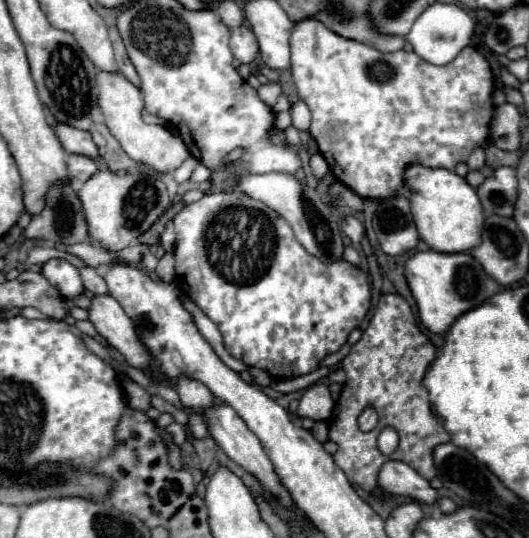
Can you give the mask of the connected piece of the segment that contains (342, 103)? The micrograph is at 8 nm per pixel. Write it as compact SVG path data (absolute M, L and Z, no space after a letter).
M303 19L299 23L295 23L293 33L291 33L291 75L297 87L297 93L301 97L301 101L309 107L311 111L311 137L317 141L321 155L325 157L325 161L329 163L333 175L347 185L351 191L355 191L359 197L363 199L391 199L391 197L407 197L409 189L405 185L405 169L411 165L423 165L423 167L441 167L441 169L449 169L453 171L457 163L465 163L471 155L471 151L475 147L487 147L491 143L489 139L489 123L493 119L493 73L491 67L487 63L487 59L475 51L473 47L465 47L465 51L461 51L461 55L457 55L457 59L453 59L451 63L437 67L431 65L427 61L423 61L417 53L413 51L395 51L395 53L383 53L371 45L359 43L359 41L351 41L345 37L335 35L333 31L329 31L323 23L313 21L313 19Z

